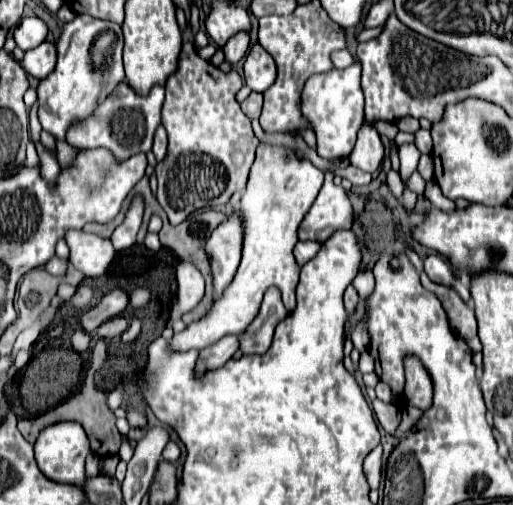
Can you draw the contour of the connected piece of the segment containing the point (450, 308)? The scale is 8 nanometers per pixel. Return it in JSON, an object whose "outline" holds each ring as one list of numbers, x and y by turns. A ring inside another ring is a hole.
{"outline":[[421,272,421,284,423,284,423,288,431,290,441,300,453,330,457,330,457,334,467,342,467,346,473,352,481,352,481,342,477,338,477,322,475,322,473,310,455,294,455,290,453,290,453,294,441,294,441,286,433,284,425,272]]}

